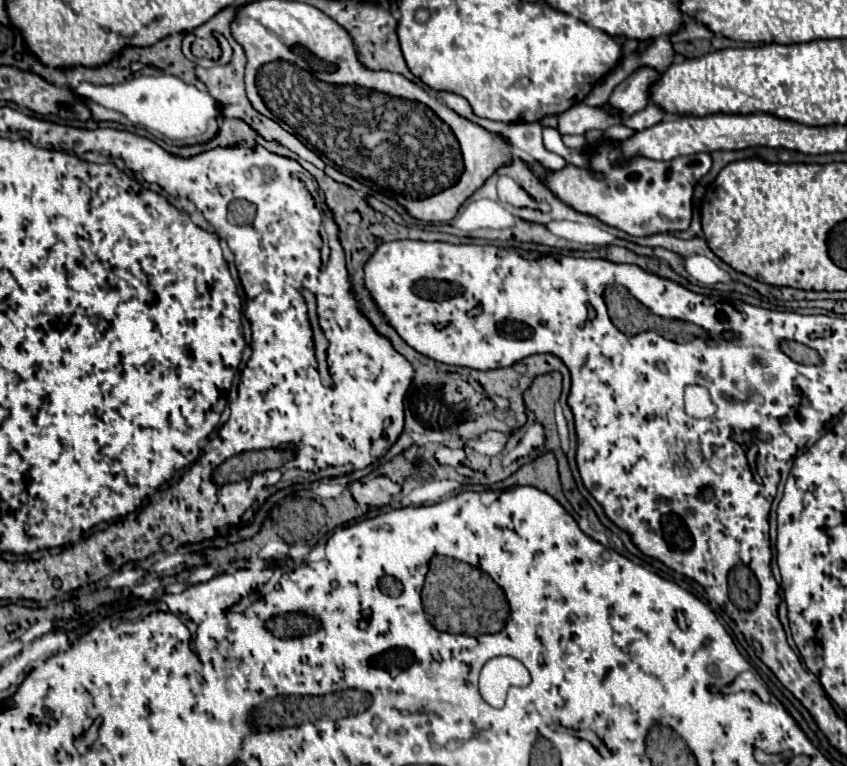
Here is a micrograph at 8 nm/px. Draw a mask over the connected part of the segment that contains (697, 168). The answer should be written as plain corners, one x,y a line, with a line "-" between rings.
604,139
598,147
586,151
590,155
590,163
592,163
590,169
602,171
606,175
604,181
594,179
588,169
568,165
568,169
564,169
564,173
544,173
544,183
566,205
572,205
580,213
600,217
600,221
604,221
606,225
618,227
630,235
652,235
652,233
660,233
660,231
668,231
668,233
686,231
692,221
692,191
694,191
694,185
700,181
700,177
710,171
710,165
712,165
710,155
694,153
694,155
686,155
686,157
676,157
672,161
648,161
644,157
644,161
632,161
632,165
626,165
624,169
616,169
616,165
612,165
612,161
608,161
608,145
610,145
608,139

